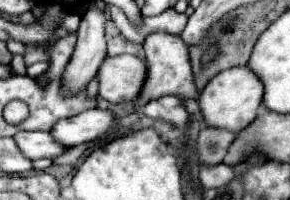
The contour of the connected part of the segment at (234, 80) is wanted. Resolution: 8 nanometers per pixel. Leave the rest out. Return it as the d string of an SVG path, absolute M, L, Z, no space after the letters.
M235 66L213 76L213 80L205 86L205 90L199 96L199 110L205 126L241 132L243 128L247 128L247 124L255 120L261 100L263 100L263 84L259 82L259 78L247 66Z

